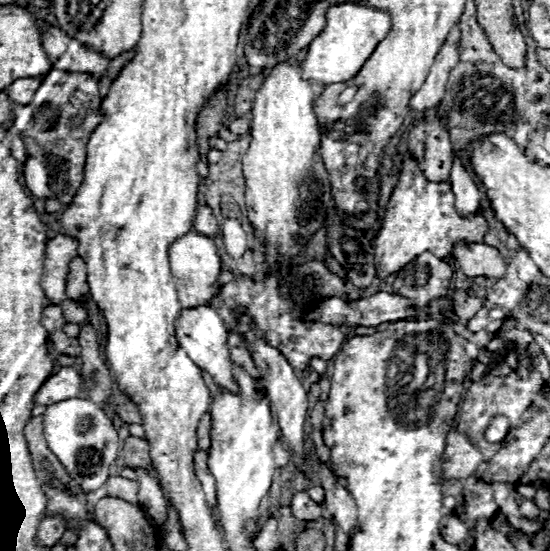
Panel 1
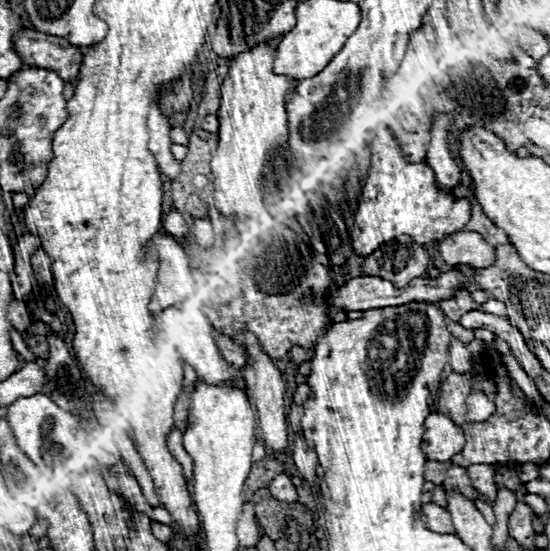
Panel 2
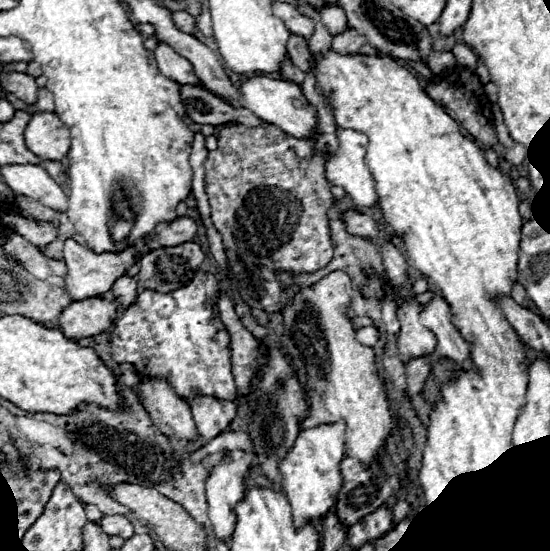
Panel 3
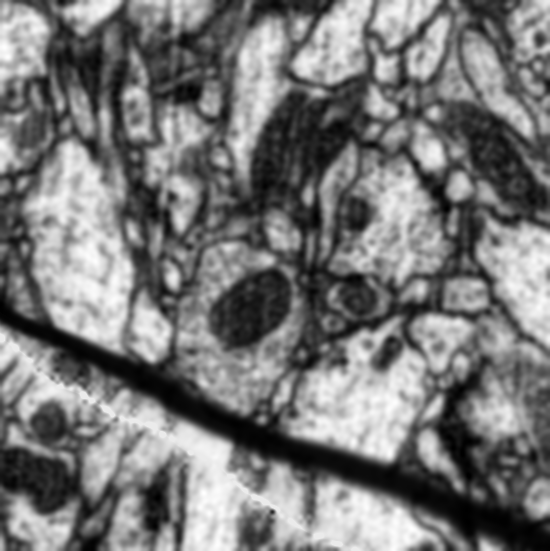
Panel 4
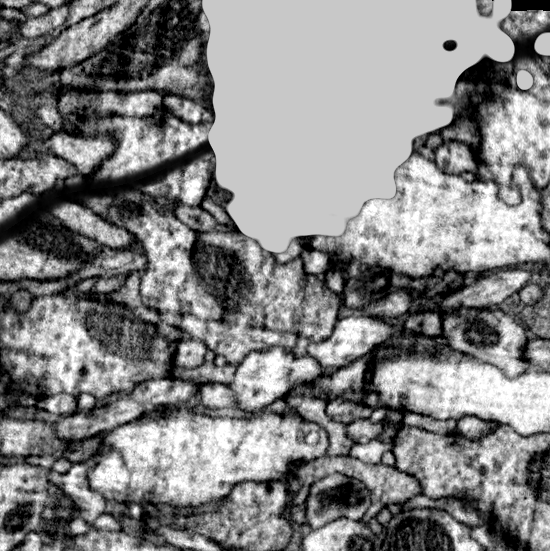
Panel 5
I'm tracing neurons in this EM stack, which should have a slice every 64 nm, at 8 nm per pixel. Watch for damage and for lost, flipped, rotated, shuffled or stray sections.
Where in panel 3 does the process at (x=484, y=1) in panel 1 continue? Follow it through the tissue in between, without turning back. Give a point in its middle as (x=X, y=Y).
(x=170, y=523)

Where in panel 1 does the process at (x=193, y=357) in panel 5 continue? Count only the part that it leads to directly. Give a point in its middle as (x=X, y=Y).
(x=206, y=225)

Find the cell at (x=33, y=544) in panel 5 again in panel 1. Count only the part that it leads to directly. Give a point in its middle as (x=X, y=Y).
(x=22, y=93)

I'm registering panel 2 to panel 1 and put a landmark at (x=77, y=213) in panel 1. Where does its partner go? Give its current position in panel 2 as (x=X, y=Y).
(x=43, y=209)

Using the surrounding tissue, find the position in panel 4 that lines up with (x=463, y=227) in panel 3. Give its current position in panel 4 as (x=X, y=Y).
(x=79, y=207)

